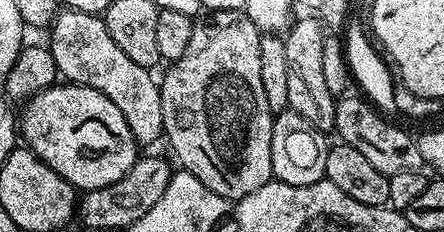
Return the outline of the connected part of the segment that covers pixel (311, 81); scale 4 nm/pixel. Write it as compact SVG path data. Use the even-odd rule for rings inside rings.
M316 17L297 18L283 36L286 45L286 82L288 86L288 105L291 111L306 117L314 129L325 133L336 126L337 96L330 93L322 74L322 45L326 29Z

